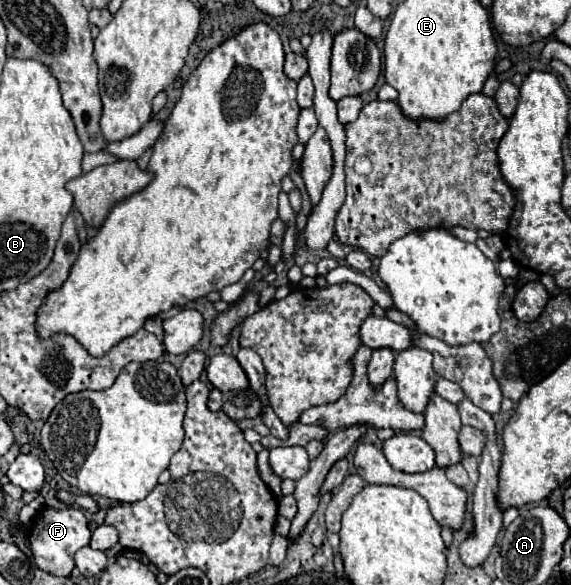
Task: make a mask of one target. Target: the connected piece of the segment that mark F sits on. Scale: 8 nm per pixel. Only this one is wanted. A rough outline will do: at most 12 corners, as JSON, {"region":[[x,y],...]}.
{"region":[[45,507],[29,547],[37,569],[73,569],[91,531],[81,509]]}

